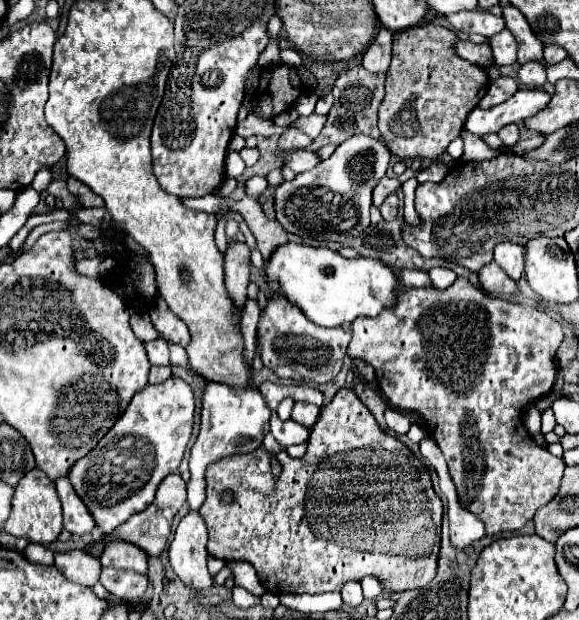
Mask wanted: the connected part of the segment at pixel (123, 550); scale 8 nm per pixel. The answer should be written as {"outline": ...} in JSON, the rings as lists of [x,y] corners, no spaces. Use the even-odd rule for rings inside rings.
{"outline":[[[129,542],[107,544],[99,562],[101,562],[101,566],[129,568],[139,574],[145,574],[145,570],[147,570],[147,554]]]}

